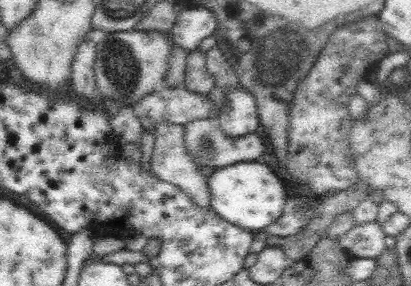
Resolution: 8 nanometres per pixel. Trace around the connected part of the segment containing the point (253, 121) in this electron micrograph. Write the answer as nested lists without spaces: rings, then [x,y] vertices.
[[[241,86],[226,93],[217,117],[222,133],[231,138],[259,132],[261,128],[255,97]]]

